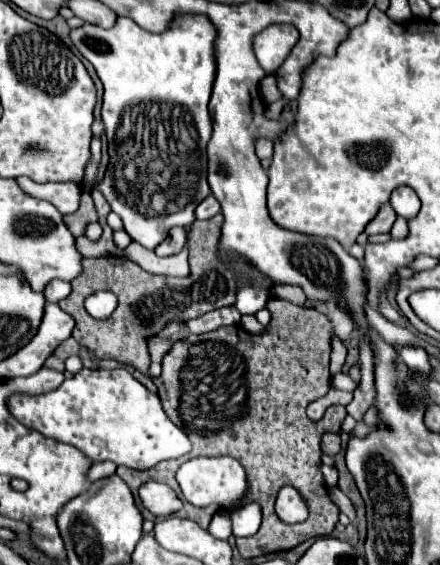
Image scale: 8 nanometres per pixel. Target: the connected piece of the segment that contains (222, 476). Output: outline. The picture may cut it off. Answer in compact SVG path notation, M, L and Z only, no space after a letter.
M196 457L186 461L176 475L180 487L184 489L186 499L197 507L206 507L213 503L220 503L224 509L232 511L238 509L238 501L246 495L246 473L242 465L232 457Z

